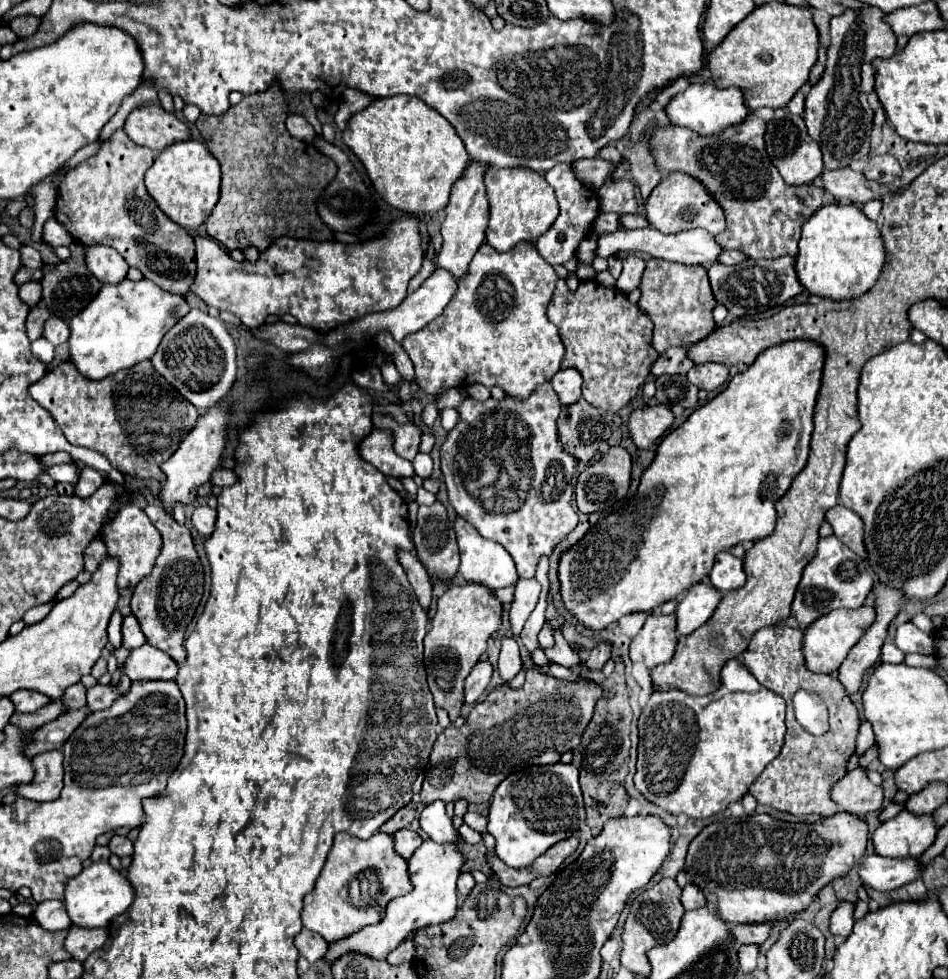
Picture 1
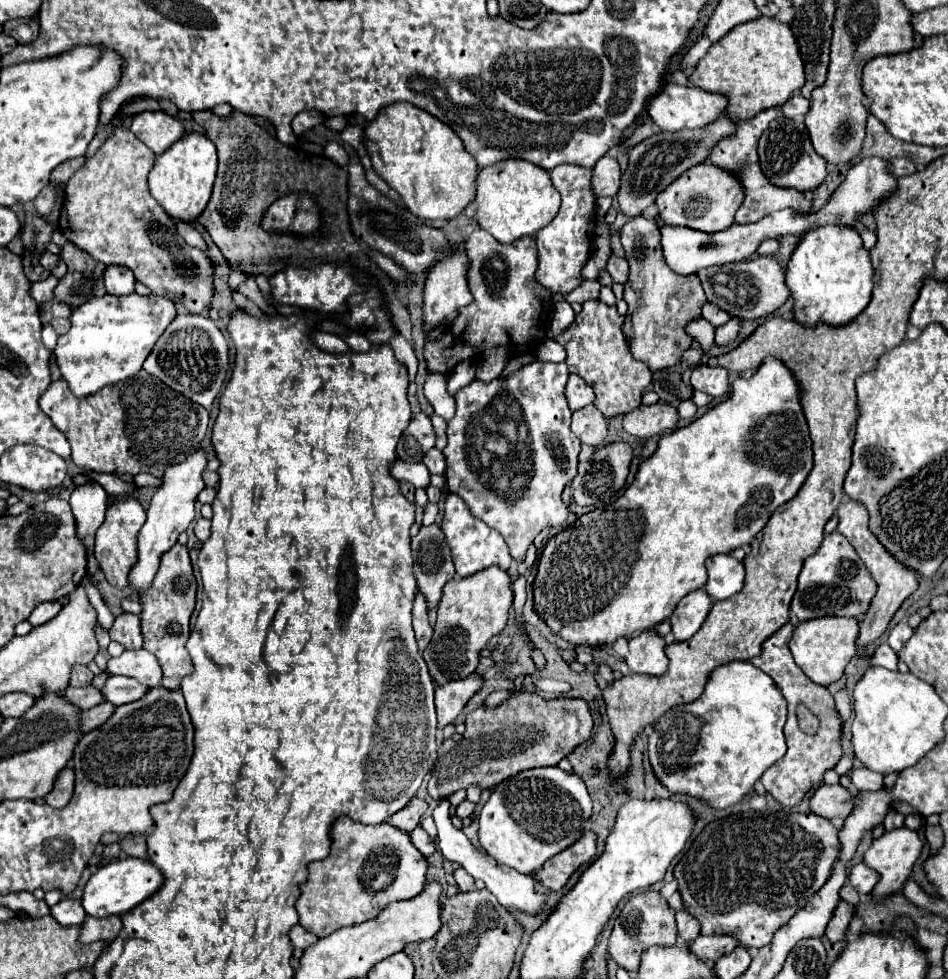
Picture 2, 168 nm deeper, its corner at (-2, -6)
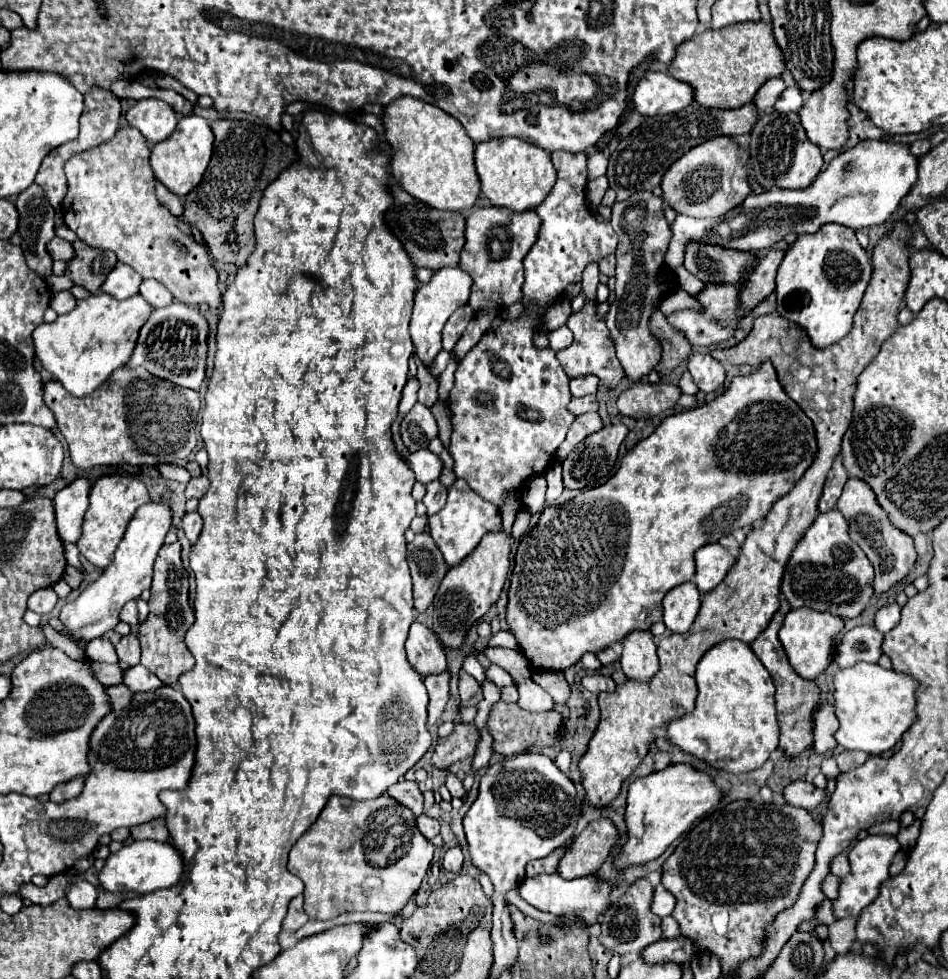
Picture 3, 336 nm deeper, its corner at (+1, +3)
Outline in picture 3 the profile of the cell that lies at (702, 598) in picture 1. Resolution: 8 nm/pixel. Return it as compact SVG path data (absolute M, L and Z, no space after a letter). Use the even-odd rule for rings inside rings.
M693 581L677 585L663 599L663 621L671 633L687 633L701 607L701 593Z

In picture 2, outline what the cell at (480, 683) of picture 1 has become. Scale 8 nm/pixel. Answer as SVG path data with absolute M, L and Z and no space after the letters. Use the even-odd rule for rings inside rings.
M474 672L462 680L450 680L436 688L436 714L438 728L444 728L456 720L466 702L478 692L482 686L482 678Z

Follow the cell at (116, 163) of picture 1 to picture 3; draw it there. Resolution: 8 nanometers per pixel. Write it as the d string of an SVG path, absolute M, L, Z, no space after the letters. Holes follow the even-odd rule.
M121 127L113 139L73 155L65 163L69 189L61 203L63 221L89 247L113 251L121 263L131 265L143 279L163 283L177 301L219 307L219 277L209 263L209 253L193 239L189 225L175 219L159 203L149 151L151 145L139 129Z

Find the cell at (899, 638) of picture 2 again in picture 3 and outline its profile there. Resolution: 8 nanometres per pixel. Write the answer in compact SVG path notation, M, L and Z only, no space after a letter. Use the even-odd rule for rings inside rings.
M891 603L883 609L879 609L875 615L875 627L881 633L889 633L893 627L899 625L899 621L901 621L901 607L897 603Z

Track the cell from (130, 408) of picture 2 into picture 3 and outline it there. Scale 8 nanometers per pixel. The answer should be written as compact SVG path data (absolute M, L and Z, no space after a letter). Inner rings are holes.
M121 367L95 393L73 397L59 381L45 383L45 405L55 413L59 431L67 439L71 461L89 469L95 465L157 465L187 459L197 441L197 415L201 397L193 389L183 389L159 379L143 367Z

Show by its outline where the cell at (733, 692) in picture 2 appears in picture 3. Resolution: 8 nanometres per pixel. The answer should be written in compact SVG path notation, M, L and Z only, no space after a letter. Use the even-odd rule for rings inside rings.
M731 641L717 643L717 647L709 649L703 659L697 663L695 673L699 695L695 699L695 709L679 719L673 719L667 723L667 741L673 747L679 747L683 753L693 755L695 759L707 763L709 767L717 771L727 771L733 775L747 773L759 769L773 749L779 745L779 725L775 715L775 685L769 675L769 671L763 667L763 663L753 655L751 647L743 641Z

